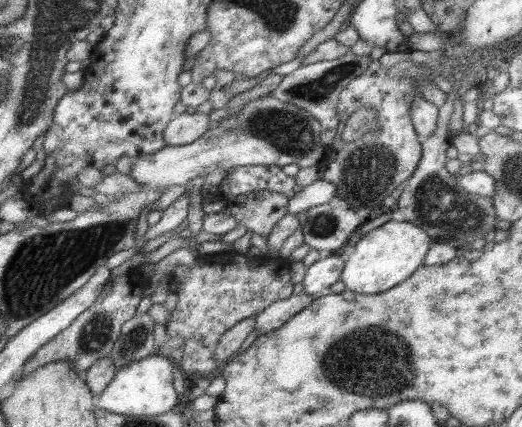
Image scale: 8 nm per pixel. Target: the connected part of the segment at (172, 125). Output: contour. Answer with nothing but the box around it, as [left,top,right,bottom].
[163,112,209,146]

